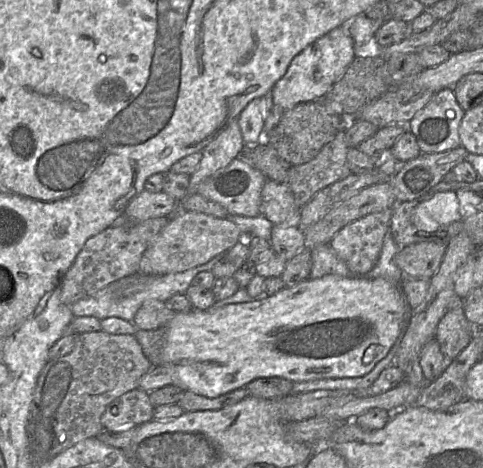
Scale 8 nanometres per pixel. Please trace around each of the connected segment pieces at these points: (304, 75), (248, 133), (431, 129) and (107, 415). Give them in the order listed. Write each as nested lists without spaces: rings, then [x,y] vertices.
[[[347,26],[335,28],[309,44],[291,61],[285,74],[270,91],[272,102],[287,111],[300,103],[324,99],[333,84],[357,57],[358,51]]]
[[[266,97],[251,100],[239,114],[237,120],[246,147],[263,141],[265,118]]]
[[[446,88],[414,115],[407,130],[416,138],[422,153],[445,152],[461,146],[459,126],[464,114],[453,88]]]
[[[134,389],[124,393],[107,405],[101,417],[104,430],[120,432],[145,424],[153,419],[148,393]]]

